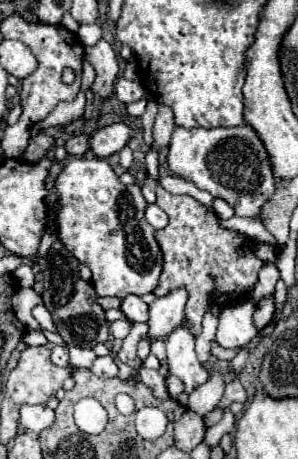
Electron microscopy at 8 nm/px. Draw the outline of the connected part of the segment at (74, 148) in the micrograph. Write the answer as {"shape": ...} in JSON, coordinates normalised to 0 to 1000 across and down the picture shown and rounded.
{"shape":[[[279,290],[245,294],[238,303],[225,303],[218,325],[225,325],[225,333],[245,338],[245,342],[279,342],[279,338],[292,333],[292,325],[299,325],[299,316],[292,316],[292,294],[279,294]]]}

